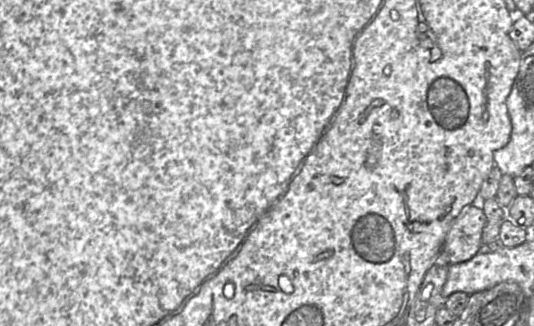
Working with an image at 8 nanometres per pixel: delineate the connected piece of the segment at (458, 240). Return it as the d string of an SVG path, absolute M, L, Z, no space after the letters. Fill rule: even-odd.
M481 200L464 208L451 224L439 258L449 264L470 260L484 249L482 234L487 222Z

